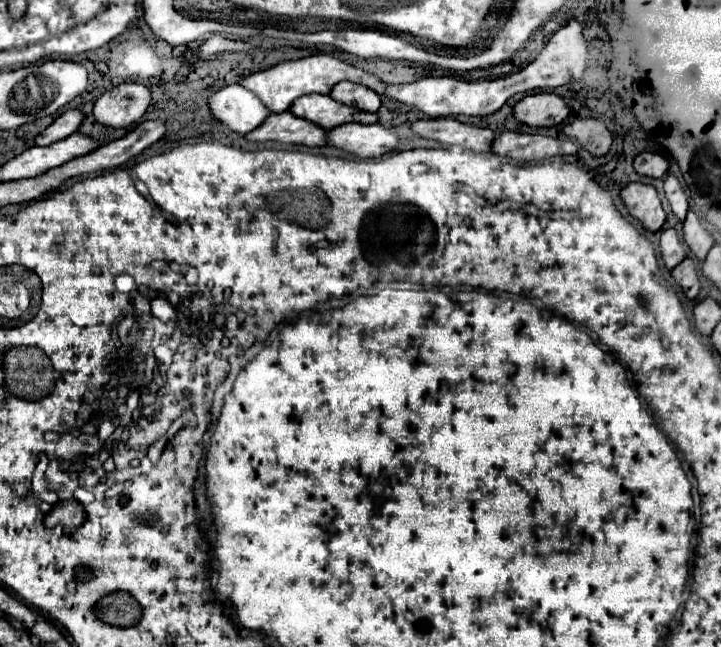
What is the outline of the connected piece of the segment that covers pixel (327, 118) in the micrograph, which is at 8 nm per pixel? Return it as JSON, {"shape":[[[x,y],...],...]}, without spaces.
{"shape":[[[303,95],[301,99],[293,101],[289,111],[293,111],[293,115],[301,115],[301,119],[317,123],[319,127],[325,127],[325,131],[349,123],[353,115],[351,107],[337,103],[329,95]]]}

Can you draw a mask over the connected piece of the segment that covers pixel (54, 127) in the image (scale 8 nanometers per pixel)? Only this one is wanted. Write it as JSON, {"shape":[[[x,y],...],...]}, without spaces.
{"shape":[[[77,109],[65,111],[65,113],[59,115],[43,133],[39,133],[39,135],[35,137],[35,145],[51,145],[51,143],[55,143],[55,141],[61,141],[61,139],[73,135],[73,133],[79,129],[81,119],[83,119],[81,111],[77,111]]]}

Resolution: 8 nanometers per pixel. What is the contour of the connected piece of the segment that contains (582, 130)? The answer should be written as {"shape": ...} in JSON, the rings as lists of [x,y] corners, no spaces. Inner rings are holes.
{"shape":[[[575,119],[563,127],[563,135],[575,137],[593,157],[605,155],[613,143],[609,129],[597,119]]]}

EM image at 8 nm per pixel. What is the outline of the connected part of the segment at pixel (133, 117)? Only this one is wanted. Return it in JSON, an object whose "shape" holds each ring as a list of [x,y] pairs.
{"shape":[[[121,83],[111,91],[105,91],[93,107],[93,115],[107,127],[129,127],[137,123],[147,111],[151,91],[147,85]]]}

